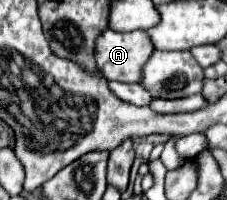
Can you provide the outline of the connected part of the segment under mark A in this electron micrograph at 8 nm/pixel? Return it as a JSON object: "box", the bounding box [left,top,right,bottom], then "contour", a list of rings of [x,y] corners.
{"box":[95,29,151,83],"contour":[[[107,29],[101,33],[95,41],[95,65],[97,71],[107,79],[107,81],[121,81],[121,83],[137,83],[139,81],[139,71],[143,69],[143,63],[147,63],[151,51],[151,41],[147,39],[145,31],[131,31],[131,33],[117,33]]]}

